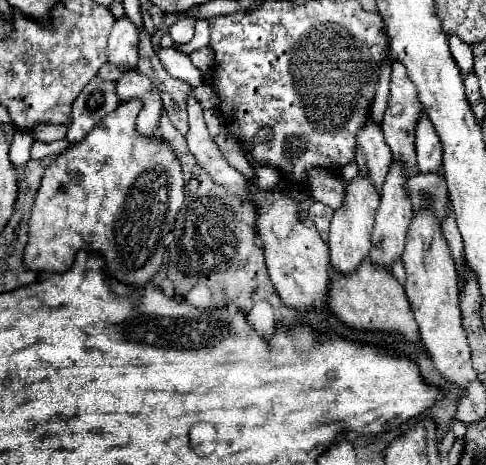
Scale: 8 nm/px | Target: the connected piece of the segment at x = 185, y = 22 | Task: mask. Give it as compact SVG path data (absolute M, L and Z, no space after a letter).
M185 16L181 18L179 22L175 22L171 26L171 38L177 42L177 44L187 44L191 38L193 38L193 16Z

